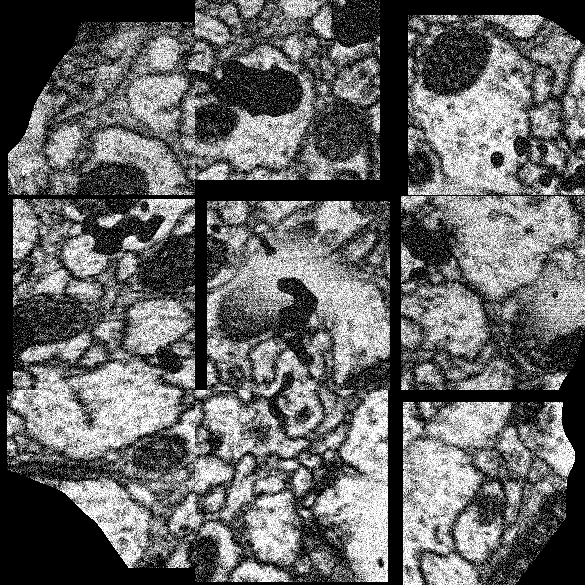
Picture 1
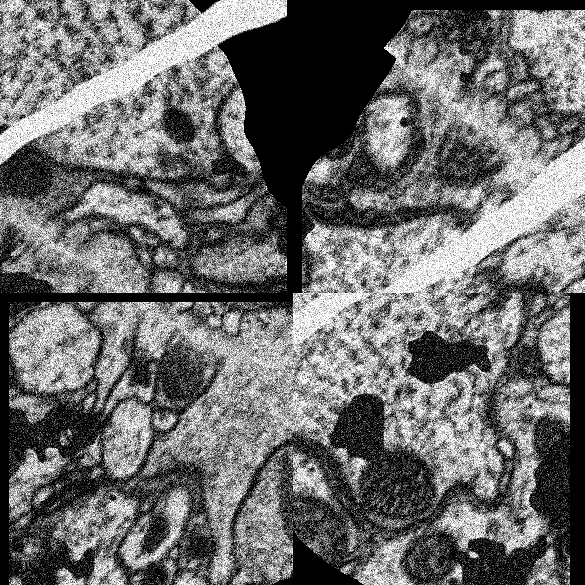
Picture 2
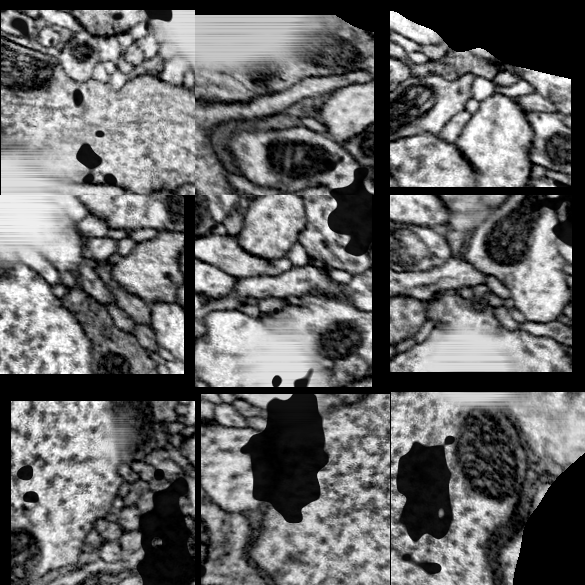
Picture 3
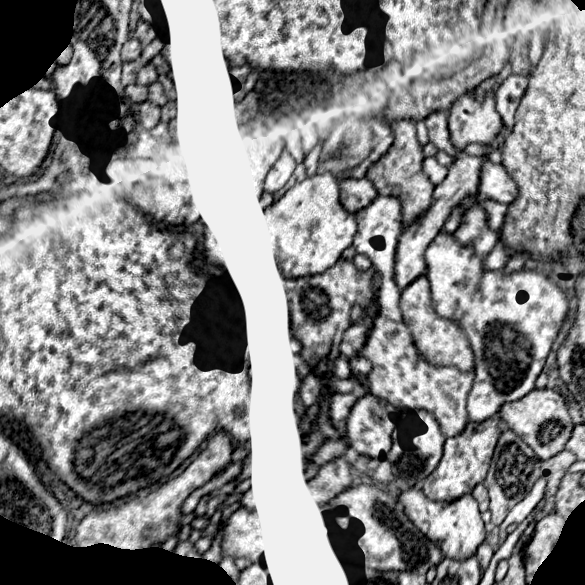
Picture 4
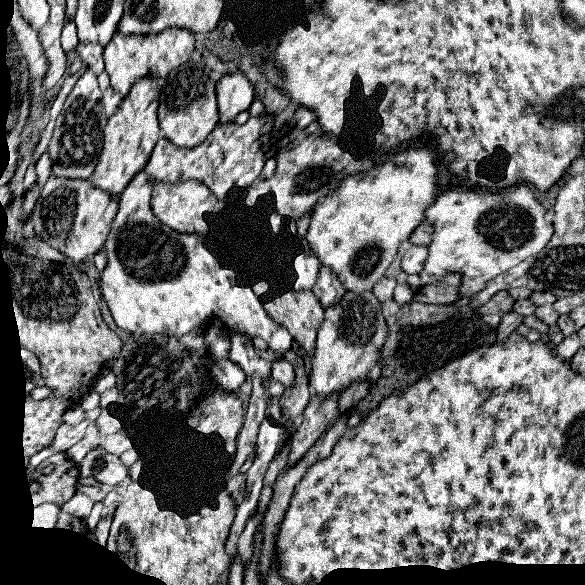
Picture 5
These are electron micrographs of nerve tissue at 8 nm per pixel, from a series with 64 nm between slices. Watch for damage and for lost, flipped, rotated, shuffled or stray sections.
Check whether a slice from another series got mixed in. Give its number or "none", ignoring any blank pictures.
1

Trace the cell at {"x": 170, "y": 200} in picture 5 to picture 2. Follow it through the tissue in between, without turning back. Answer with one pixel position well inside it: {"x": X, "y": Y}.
{"x": 128, "y": 436}

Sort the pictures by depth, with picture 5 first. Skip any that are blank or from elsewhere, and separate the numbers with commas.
5, 4, 3, 2

